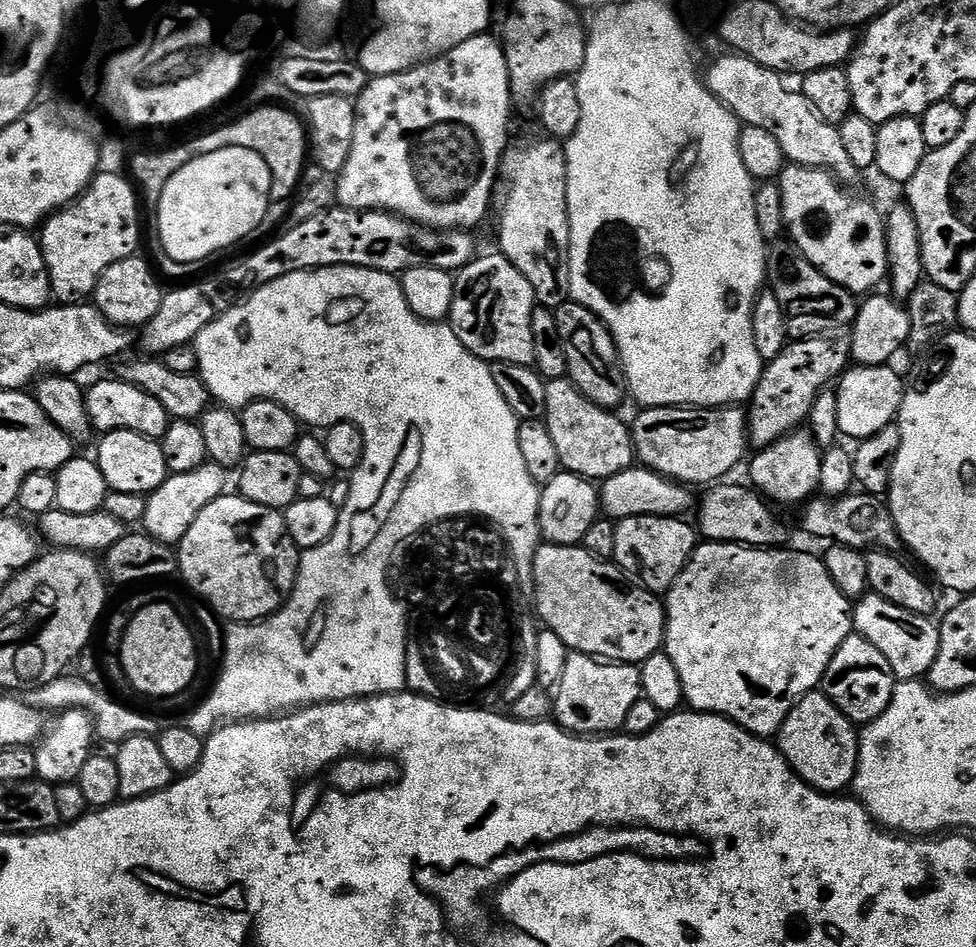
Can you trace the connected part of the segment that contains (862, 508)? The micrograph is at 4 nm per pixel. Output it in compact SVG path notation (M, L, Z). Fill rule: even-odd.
M849 494L839 498L812 498L803 505L804 528L820 540L861 550L883 550L895 553L902 541L894 526L892 511L879 496Z

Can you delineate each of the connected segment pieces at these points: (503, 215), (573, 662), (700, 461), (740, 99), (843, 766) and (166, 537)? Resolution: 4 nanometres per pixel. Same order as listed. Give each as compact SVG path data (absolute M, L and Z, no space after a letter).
M551 138L543 139L513 143L500 162L498 192L504 195L504 201L500 204L499 251L526 278L526 282L530 282L537 305L555 310L570 300L566 162L559 143Z
M572 652L566 658L566 670L554 689L554 720L565 732L579 734L585 738L595 738L605 734L616 734L626 722L626 714L634 702L642 698L640 670L634 664L601 662L595 656L586 656L582 652Z
M740 406L644 408L637 414L636 421L631 421L630 431L635 459L643 467L667 480L689 486L712 486L723 481L727 472L745 463L750 452L748 418Z
M730 52L727 55L716 59L708 68L706 83L714 94L714 98L722 101L736 115L741 125L758 126L761 130L770 130L770 134L774 134L774 139L778 141L778 146L782 146L782 154L788 164L822 168L825 172L831 172L841 185L852 186L848 184L855 182L858 169L854 166L854 162L850 162L850 157L844 149L839 127L826 122L826 118L822 118L822 114L818 114L818 110L814 110L814 106L810 106L810 102L803 92L799 90L791 92L784 85L785 77L781 73L763 68L762 65L754 63L752 59L737 53Z
M813 690L801 696L790 710L786 722L778 733L778 747L786 762L812 788L819 792L840 794L856 776L860 737L857 725L824 696L823 691Z
M211 462L198 466L198 470L190 470L190 474L169 475L168 480L148 496L142 521L143 531L163 544L179 545L186 530L194 526L194 518L198 518L198 514L202 514L210 502L225 495L228 476L225 468Z

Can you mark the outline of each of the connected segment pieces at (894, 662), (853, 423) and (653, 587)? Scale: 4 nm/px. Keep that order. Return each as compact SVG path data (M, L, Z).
M865 594L855 601L852 609L852 627L855 635L866 638L870 646L882 650L886 662L890 662L890 670L894 670L897 681L920 680L927 677L930 666L934 666L934 658L938 658L938 642L940 630L935 619L919 616L910 610L902 610L902 606L894 606L875 594Z
M862 364L849 367L834 388L840 436L849 436L852 442L859 442L878 434L878 430L886 430L886 426L893 424L900 415L905 387L905 377L900 377L892 366Z
M639 516L619 521L614 534L616 567L639 587L657 594L667 593L698 547L697 529L686 521L674 516Z

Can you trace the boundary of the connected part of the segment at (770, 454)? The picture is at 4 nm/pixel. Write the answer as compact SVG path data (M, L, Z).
M807 430L790 432L770 447L759 449L755 455L751 457L752 465L750 465L751 460L747 465L748 472L752 475L751 487L763 493L773 505L797 504L800 506L817 495L822 474L820 461L822 449L811 432Z

